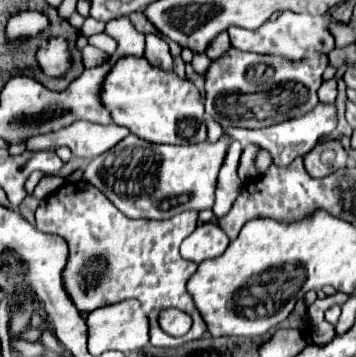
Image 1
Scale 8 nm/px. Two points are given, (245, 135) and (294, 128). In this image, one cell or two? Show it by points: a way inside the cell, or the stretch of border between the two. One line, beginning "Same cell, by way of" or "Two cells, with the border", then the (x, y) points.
Same cell, by way of (274, 131)

